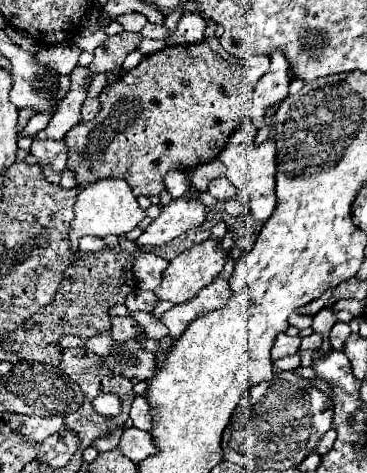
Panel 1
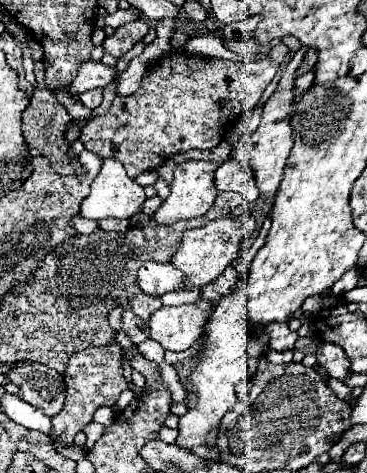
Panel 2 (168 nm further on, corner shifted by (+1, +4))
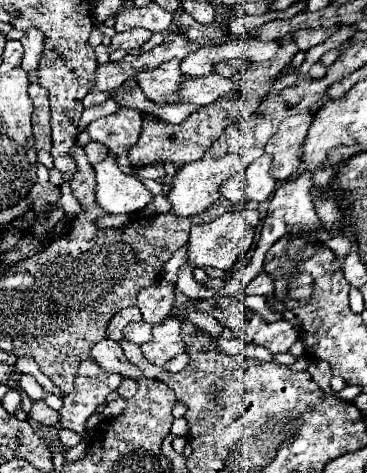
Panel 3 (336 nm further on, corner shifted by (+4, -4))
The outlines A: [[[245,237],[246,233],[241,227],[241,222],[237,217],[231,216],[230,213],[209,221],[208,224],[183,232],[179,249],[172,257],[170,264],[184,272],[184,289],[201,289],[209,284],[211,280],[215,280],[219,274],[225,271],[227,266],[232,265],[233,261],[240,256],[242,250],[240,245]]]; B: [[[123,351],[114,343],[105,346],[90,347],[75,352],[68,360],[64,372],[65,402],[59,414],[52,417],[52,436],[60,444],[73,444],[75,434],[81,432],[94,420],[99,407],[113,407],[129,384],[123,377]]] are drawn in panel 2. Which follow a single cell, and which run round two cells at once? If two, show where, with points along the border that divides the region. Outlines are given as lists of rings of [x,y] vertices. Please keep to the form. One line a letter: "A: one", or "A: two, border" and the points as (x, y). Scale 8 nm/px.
A: one
B: one

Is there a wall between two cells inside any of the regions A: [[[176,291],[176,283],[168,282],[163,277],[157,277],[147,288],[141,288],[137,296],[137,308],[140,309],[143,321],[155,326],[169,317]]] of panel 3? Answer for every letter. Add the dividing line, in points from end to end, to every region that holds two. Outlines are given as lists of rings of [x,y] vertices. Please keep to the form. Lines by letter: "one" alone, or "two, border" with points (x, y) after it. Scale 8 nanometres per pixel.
A: one

